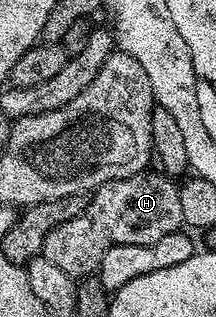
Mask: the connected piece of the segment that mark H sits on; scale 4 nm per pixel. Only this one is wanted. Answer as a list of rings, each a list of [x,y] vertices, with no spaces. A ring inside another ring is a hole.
[[[145,169],[137,175],[104,183],[91,192],[81,215],[50,229],[42,258],[79,281],[99,272],[102,257],[112,245],[154,245],[154,241],[170,237],[170,233],[183,227],[179,186],[159,170]]]

